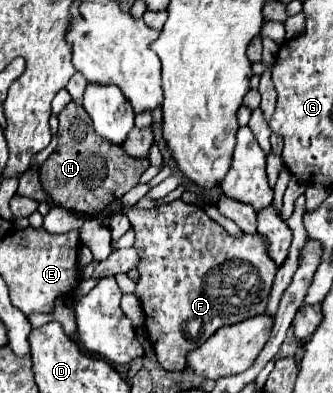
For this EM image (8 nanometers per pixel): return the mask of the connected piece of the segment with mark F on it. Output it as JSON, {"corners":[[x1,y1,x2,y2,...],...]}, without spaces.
{"corners":[[173,200,169,204,127,212,131,226,135,228,133,248,141,250,137,296,145,310,145,332,157,352,157,362,165,370,183,370,185,354,199,348,209,336,213,336,225,324,237,324,257,314,263,314,269,302,277,266,267,254,267,242,261,234,241,234,233,238,219,222,211,220,195,204]]}

